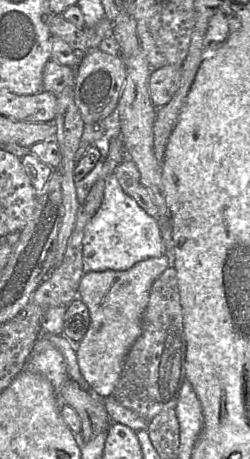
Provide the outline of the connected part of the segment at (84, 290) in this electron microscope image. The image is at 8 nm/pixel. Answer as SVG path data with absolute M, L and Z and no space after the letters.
M163 255L140 261L125 271L91 271L83 274L78 287L78 297L88 307L90 324L85 336L78 342L76 357L80 372L89 385L89 392L94 397L106 398L112 395L121 376L126 356L141 334L142 318L149 301L152 284L168 266L168 259Z

